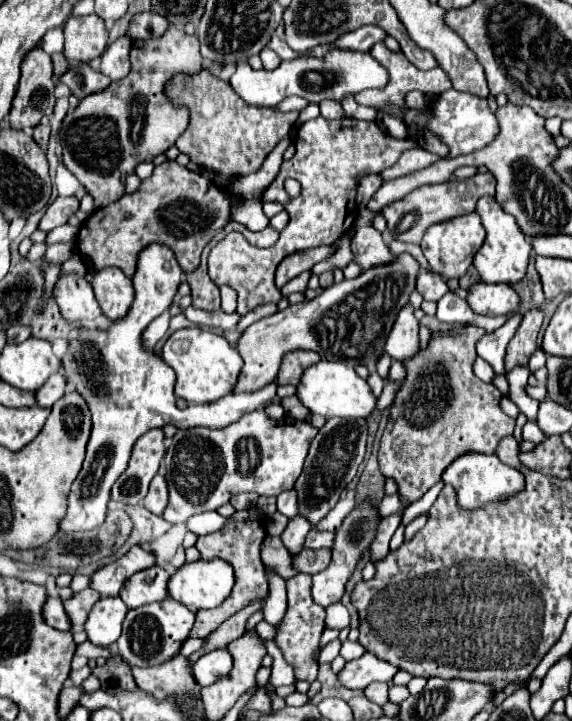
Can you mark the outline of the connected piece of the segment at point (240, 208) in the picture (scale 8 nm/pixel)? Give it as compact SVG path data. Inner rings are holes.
M284 138L276 144L276 148L270 152L270 156L264 160L260 172L254 172L252 176L236 178L226 186L230 196L240 196L240 202L230 200L232 206L232 220L248 226L250 230L257 232L269 225L269 219L262 212L262 194L276 178L280 164L282 164L282 152L288 148L290 138Z

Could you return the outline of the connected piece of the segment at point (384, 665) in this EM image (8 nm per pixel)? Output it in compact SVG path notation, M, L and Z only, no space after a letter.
M366 652L358 660L346 662L342 672L338 674L338 682L344 688L358 690L358 688L366 688L370 682L390 682L396 672L398 668L392 666L390 662L384 662L374 654Z

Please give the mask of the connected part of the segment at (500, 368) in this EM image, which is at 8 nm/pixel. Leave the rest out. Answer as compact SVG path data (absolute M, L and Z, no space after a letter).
M522 314L512 316L502 328L498 328L492 334L484 334L476 344L478 356L484 358L494 368L494 372L498 372L498 374L506 374L506 370L504 370L504 350L506 350L506 344L510 342L510 338L514 336L520 320L522 320Z

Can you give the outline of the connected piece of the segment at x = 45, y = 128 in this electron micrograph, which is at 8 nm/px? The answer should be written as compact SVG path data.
M44 120L42 124L34 126L34 130L32 130L32 136L34 136L36 144L38 144L42 150L46 150L46 146L48 146L48 136L50 136L50 124Z

